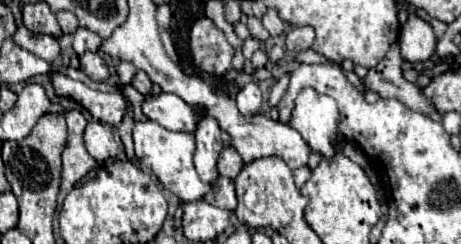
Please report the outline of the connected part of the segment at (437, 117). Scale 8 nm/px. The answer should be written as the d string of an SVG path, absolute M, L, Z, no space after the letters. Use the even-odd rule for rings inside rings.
M394 43L394 45L390 45L390 53L386 53L386 57L376 67L372 67L368 71L368 75L362 79L366 91L374 91L380 97L398 99L412 111L424 113L424 115L432 117L434 121L442 121L442 115L438 111L434 111L428 97L424 97L422 91L414 83L404 79L400 65L402 65L400 47L398 47L398 43Z

